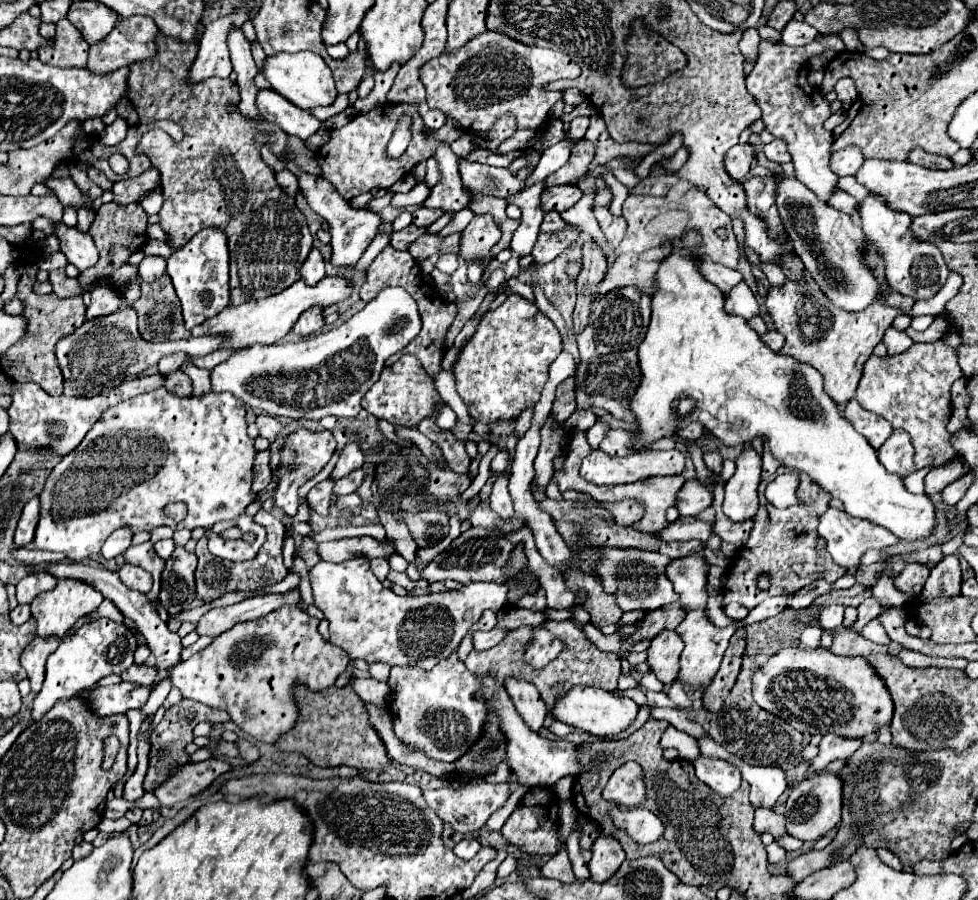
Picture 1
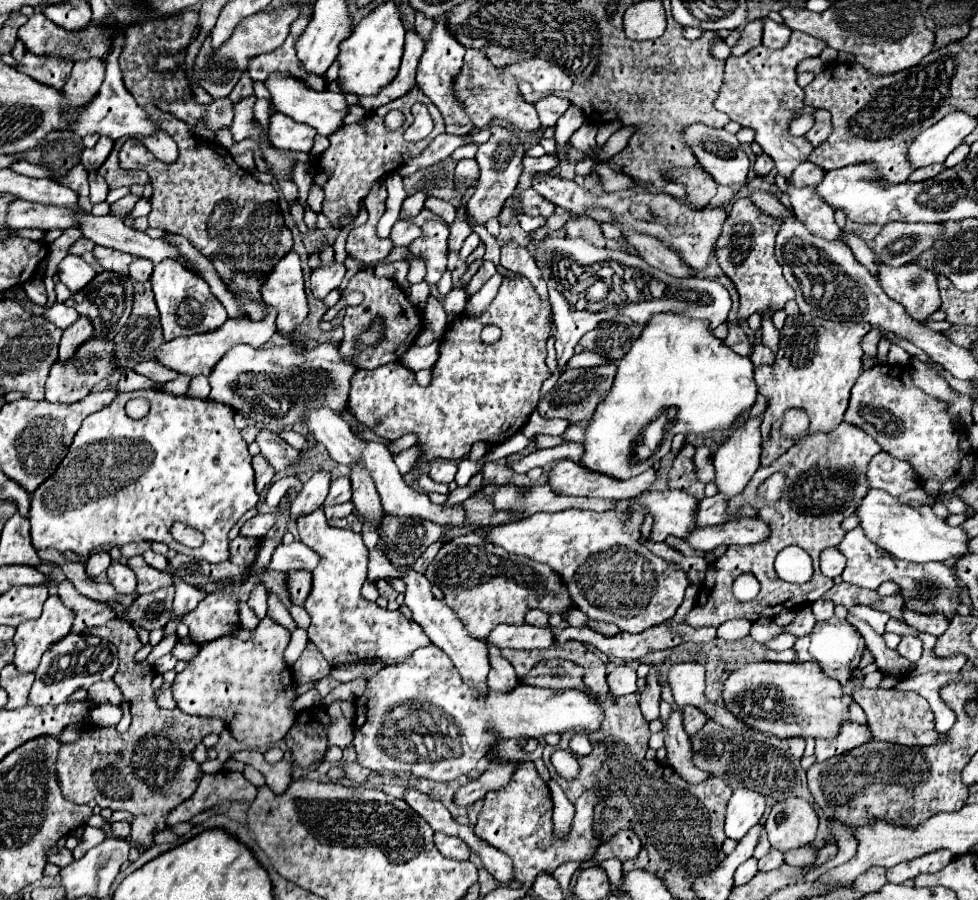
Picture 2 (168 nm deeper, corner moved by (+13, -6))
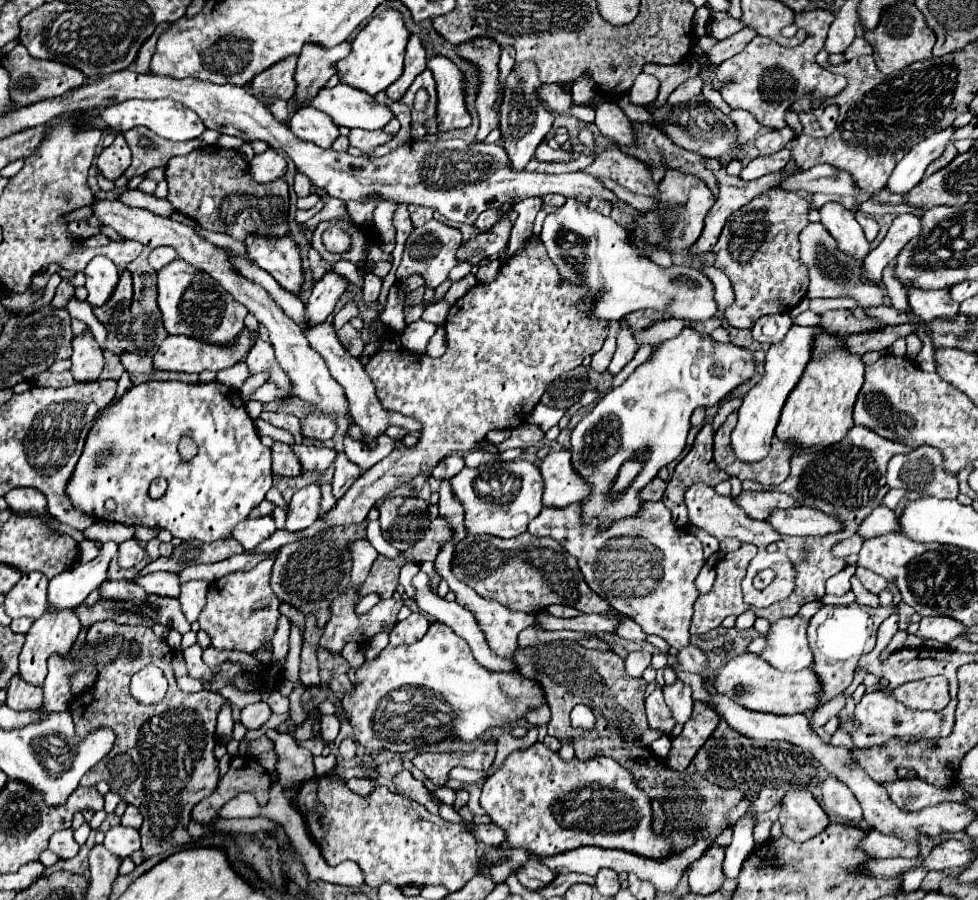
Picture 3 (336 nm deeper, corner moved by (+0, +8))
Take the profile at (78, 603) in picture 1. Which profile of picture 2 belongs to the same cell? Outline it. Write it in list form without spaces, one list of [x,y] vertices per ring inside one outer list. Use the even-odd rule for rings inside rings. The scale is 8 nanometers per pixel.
[[[50,596],[44,602],[44,612],[38,620],[28,620],[16,628],[14,634],[14,666],[20,674],[34,672],[40,658],[48,648],[70,634],[74,612],[66,608],[58,596]]]

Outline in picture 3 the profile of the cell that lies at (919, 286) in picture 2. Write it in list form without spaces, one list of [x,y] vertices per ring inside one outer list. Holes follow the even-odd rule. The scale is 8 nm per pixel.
[[[917,286],[907,288],[909,306],[915,310],[915,314],[921,316],[921,320],[929,322],[933,318],[953,318],[959,312],[959,304],[951,300],[949,290],[923,290]]]

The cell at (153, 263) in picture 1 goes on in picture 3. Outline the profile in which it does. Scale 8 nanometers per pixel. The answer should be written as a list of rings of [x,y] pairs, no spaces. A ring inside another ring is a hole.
[[[161,246],[161,248],[155,248],[151,250],[149,254],[149,264],[155,268],[155,270],[161,270],[165,264],[169,264],[171,260],[177,258],[177,250],[173,246]]]

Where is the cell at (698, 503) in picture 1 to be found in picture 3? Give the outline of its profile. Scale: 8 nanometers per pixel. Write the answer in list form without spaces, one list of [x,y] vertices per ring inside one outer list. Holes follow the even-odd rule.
[[[743,490],[735,498],[735,502],[747,512],[749,518],[755,518],[755,520],[765,520],[769,516],[769,512],[775,508],[797,506],[797,502],[789,494],[783,494],[777,490],[765,490],[765,492]]]

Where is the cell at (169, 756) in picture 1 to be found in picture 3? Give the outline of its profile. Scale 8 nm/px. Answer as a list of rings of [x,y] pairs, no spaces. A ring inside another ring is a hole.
[[[113,620],[95,622],[87,630],[87,642],[101,642],[101,638],[113,634],[123,634],[125,640],[129,640],[125,654],[121,654],[121,658],[113,662],[113,666],[99,670],[99,680],[95,682],[95,686],[73,700],[71,714],[77,732],[111,728],[115,732],[115,746],[109,756],[97,762],[97,766],[93,766],[81,778],[79,784],[85,786],[85,782],[93,778],[93,770],[97,770],[97,782],[89,782],[89,786],[97,786],[103,780],[111,786],[111,792],[121,796],[121,800],[141,810],[145,818],[143,826],[139,828],[143,842],[141,848],[143,856],[149,858],[191,840],[191,836],[187,834],[191,808],[201,798],[213,794],[219,784],[219,768],[213,754],[213,748],[217,744],[215,724],[219,710],[229,702],[221,694],[205,690],[199,694],[181,692],[175,684],[171,668],[173,648],[165,640],[157,638],[147,626],[127,626]],[[131,642],[139,642],[139,652],[135,656],[131,654]],[[153,662],[169,680],[169,690],[159,704],[143,706],[129,694],[129,680],[135,672]]]

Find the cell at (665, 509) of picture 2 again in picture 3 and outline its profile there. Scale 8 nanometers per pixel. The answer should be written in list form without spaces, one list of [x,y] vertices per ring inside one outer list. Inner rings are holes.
[[[701,482],[693,484],[687,488],[685,492],[685,506],[689,510],[689,524],[693,524],[695,528],[701,528],[705,530],[707,534],[715,536],[717,540],[723,540],[723,538],[739,538],[741,542],[751,542],[751,544],[757,544],[759,548],[765,548],[767,544],[775,542],[775,540],[781,540],[781,536],[765,522],[761,520],[753,520],[749,518],[735,502],[733,498],[729,496],[719,496],[711,486],[705,486]]]

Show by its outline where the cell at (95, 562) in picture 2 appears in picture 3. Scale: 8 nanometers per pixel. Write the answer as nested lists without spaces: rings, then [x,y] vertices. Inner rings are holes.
[[[105,542],[97,558],[87,564],[73,564],[63,574],[49,580],[49,606],[77,608],[89,592],[107,580],[107,568],[117,554],[115,542]]]

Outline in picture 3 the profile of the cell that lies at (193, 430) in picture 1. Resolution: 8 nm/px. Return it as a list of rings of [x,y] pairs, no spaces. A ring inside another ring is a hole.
[[[143,382],[139,386],[131,386],[121,398],[109,402],[105,408],[99,410],[99,416],[85,440],[85,448],[83,448],[83,454],[71,474],[71,480],[67,482],[67,488],[65,488],[65,494],[71,502],[71,506],[87,516],[91,516],[93,520],[97,522],[117,522],[117,524],[125,524],[125,526],[151,526],[151,528],[163,528],[163,530],[169,530],[173,536],[181,538],[181,540],[201,540],[201,542],[217,542],[217,540],[227,540],[233,532],[233,528],[247,518],[247,514],[261,504],[261,500],[265,498],[265,494],[269,492],[269,488],[273,486],[273,472],[269,470],[271,468],[271,450],[267,446],[261,444],[259,440],[259,434],[257,434],[257,428],[255,428],[255,422],[251,420],[251,416],[247,414],[245,410],[245,402],[241,398],[241,394],[235,390],[235,388],[229,388],[221,382],[211,382],[211,384],[185,384],[185,382]],[[183,436],[191,436],[195,438],[197,442],[197,456],[193,460],[181,460],[181,454],[179,454],[179,440]],[[153,478],[167,478],[169,486],[167,486],[167,492],[153,500],[149,496],[149,484],[153,482]],[[107,498],[113,498],[117,502],[117,508],[113,512],[107,512],[105,510],[105,500]]]

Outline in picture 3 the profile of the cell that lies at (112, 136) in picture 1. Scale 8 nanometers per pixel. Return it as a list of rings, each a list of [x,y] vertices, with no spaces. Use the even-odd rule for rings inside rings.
[[[117,134],[113,144],[103,148],[101,154],[97,156],[97,168],[109,180],[117,180],[129,168],[129,164],[131,164],[131,150],[123,134]]]

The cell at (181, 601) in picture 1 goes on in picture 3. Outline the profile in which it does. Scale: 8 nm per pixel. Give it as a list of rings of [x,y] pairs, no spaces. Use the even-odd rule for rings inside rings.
[[[149,594],[147,598],[137,602],[131,602],[131,600],[97,602],[91,610],[87,610],[85,606],[77,606],[77,616],[81,618],[83,628],[89,628],[93,622],[99,622],[99,620],[115,620],[119,624],[133,624],[133,626],[163,624],[181,634],[191,630],[191,624],[181,614],[179,600],[157,596],[157,594]]]

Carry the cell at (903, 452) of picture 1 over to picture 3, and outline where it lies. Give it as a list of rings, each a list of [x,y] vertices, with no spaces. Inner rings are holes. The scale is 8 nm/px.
[[[919,446],[907,454],[895,454],[887,466],[891,488],[909,488],[935,498],[955,498],[957,478],[943,470],[941,452],[933,446]]]

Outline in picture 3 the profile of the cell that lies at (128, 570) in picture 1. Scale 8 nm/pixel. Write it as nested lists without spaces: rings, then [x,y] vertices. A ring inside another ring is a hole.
[[[135,538],[119,544],[119,566],[121,568],[137,566],[143,560],[143,556],[145,556],[145,550],[141,548],[141,544]]]

